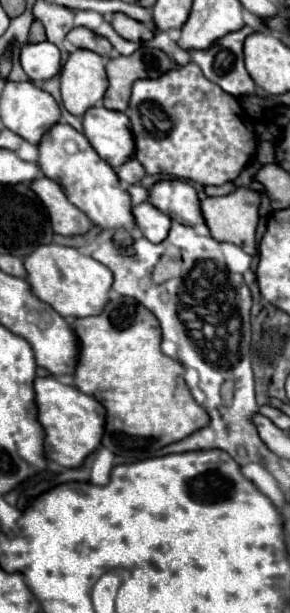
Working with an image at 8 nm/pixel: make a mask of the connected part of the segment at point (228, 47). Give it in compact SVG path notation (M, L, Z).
M261 21L257 23L257 27L245 25L243 29L217 39L209 49L189 51L189 55L201 67L203 75L209 81L217 83L229 95L241 97L247 93L255 93L257 87L243 65L243 41L257 29L263 29Z

